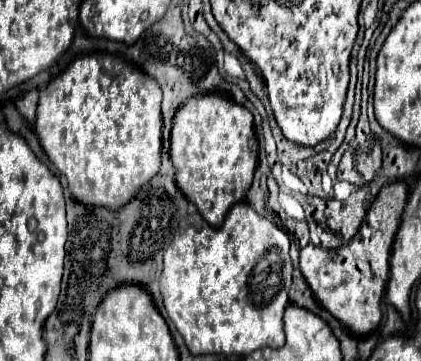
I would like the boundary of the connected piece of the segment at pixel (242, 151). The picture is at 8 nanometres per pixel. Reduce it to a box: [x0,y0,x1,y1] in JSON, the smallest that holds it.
[171,93,259,225]

